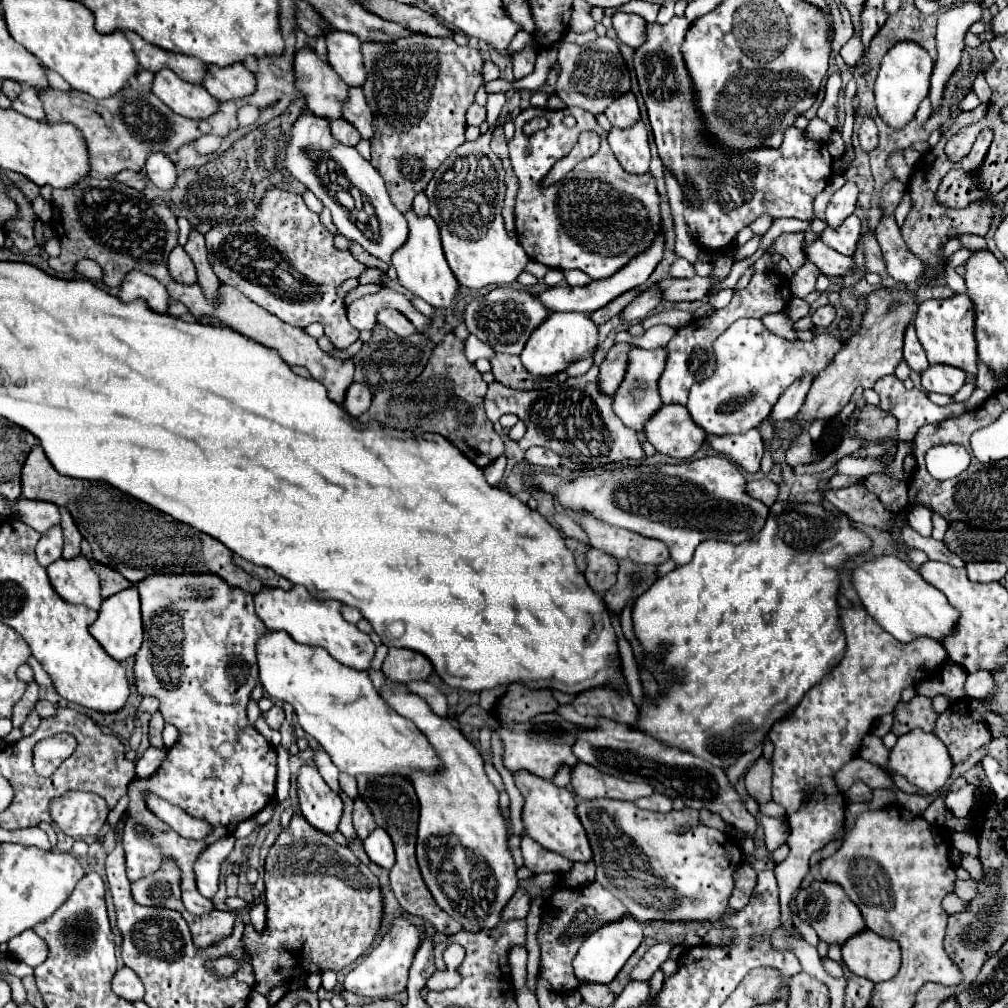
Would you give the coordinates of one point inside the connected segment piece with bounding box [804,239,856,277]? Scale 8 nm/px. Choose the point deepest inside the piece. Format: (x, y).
(830, 262)

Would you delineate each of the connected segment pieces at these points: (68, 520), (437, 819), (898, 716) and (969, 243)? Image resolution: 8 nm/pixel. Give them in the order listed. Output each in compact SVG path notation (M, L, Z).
M62 507L60 509L60 527L64 531L64 553L62 557L64 559L74 559L80 555L80 541L82 541L82 535L80 531L76 529L70 513Z
M390 681L390 685L384 687L382 697L398 715L410 719L428 737L430 745L438 751L438 757L442 759L440 773L428 775L428 773L416 771L412 775L414 789L420 799L416 857L418 857L422 879L428 891L432 893L434 901L438 903L438 907L444 909L452 919L462 923L462 929L466 931L494 929L500 923L502 909L518 889L518 877L516 877L518 867L514 865L514 859L508 851L508 823L500 811L498 791L494 789L494 785L484 773L484 761L478 749L458 729L454 729L448 723L448 719L434 715L422 697L410 693L408 689L396 689L394 681Z
M914 695L908 703L900 701L894 709L894 725L892 733L896 737L920 727L924 731L934 731L936 713L932 709L932 699L924 695Z
M960 235L958 237L964 249L976 251L976 249L986 249L986 239L984 237L974 237L974 235Z

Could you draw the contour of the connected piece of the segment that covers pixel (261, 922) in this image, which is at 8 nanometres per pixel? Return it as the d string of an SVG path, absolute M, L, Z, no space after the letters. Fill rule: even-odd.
M254 903L252 909L250 909L250 919L252 919L252 925L262 931L266 927L266 907L264 903Z

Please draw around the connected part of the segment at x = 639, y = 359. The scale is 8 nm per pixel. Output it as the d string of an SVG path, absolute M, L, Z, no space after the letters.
M666 345L656 347L656 349L638 349L632 347L628 351L628 365L626 365L626 375L618 387L618 391L612 397L612 409L614 413L622 419L622 423L634 431L644 431L646 419L662 407L662 399L658 395L658 375L662 375L662 367L666 365Z

